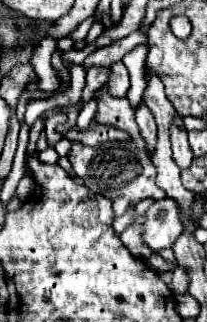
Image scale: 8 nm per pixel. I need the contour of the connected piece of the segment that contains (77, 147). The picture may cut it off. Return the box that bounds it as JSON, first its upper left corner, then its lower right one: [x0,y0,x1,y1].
[69,140,165,216]

